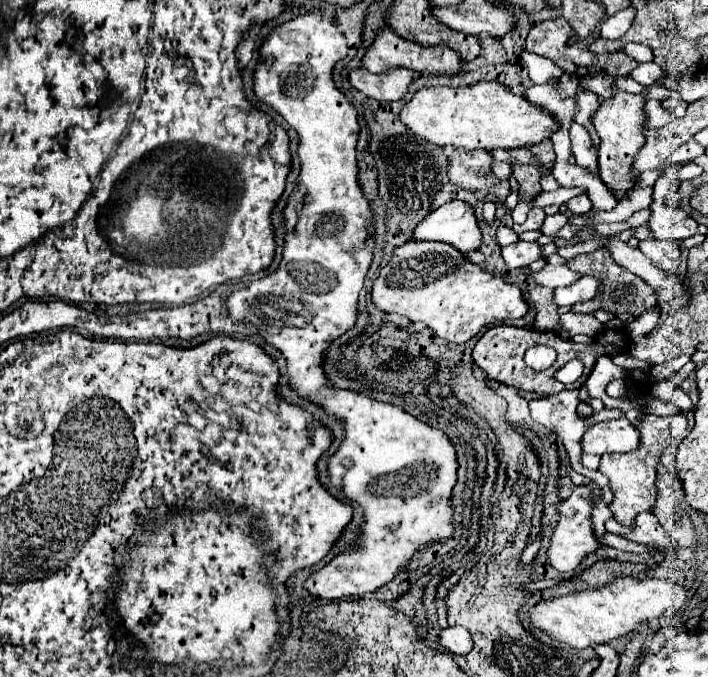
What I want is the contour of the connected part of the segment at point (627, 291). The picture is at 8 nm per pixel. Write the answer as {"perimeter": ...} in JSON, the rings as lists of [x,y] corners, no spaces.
{"perimeter":[[[602,249],[602,251],[596,251],[592,255],[578,255],[574,257],[570,263],[568,263],[570,269],[582,273],[582,275],[594,275],[602,281],[602,289],[598,293],[598,297],[594,297],[594,301],[588,301],[588,303],[580,303],[580,305],[574,305],[572,311],[574,313],[592,313],[600,307],[604,307],[606,311],[614,313],[614,315],[622,315],[622,313],[630,313],[630,315],[640,315],[642,311],[650,311],[656,307],[656,301],[654,301],[654,291],[650,289],[650,285],[646,285],[638,275],[626,271],[624,267],[620,267],[612,255]]]}

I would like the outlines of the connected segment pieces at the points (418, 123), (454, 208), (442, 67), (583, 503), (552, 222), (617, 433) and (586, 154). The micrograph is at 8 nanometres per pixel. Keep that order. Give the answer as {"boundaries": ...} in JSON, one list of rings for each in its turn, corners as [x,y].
{"boundaries":[[[[476,83],[470,87],[430,87],[420,89],[400,113],[402,123],[418,137],[440,147],[454,149],[518,149],[536,145],[560,129],[552,113],[532,105],[522,95],[514,95],[502,83]]],[[[450,201],[438,207],[418,229],[414,231],[416,241],[444,241],[460,249],[462,253],[470,253],[480,249],[482,231],[478,227],[474,209],[466,201]]],[[[388,27],[378,33],[374,45],[368,49],[366,57],[362,59],[362,65],[368,71],[378,73],[378,75],[382,75],[382,73],[386,73],[388,69],[394,69],[394,67],[406,67],[406,69],[412,69],[412,71],[418,71],[418,73],[428,73],[428,75],[458,75],[462,71],[462,59],[454,49],[444,47],[444,45],[424,47],[420,43],[402,39],[398,33],[390,31]]],[[[590,485],[576,487],[574,493],[566,501],[562,501],[562,505],[560,505],[560,523],[554,529],[552,545],[548,549],[548,561],[554,569],[558,569],[562,573],[574,571],[590,553],[594,553],[600,547],[600,543],[594,535],[594,529],[592,529],[594,503],[596,503],[596,499],[592,495]]],[[[562,212],[547,215],[543,222],[541,231],[546,236],[554,236],[568,221],[568,216]]],[[[626,417],[614,421],[602,421],[590,427],[582,437],[582,451],[604,455],[610,451],[632,453],[640,445],[640,433]]],[[[572,123],[570,125],[570,139],[572,139],[572,153],[576,157],[576,163],[586,167],[588,171],[596,171],[596,149],[592,147],[592,139],[588,131],[582,125]]]]}

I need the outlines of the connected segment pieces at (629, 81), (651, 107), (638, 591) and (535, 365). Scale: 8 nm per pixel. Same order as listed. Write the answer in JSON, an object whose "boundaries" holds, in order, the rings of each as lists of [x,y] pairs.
{"boundaries":[[[[624,75],[624,77],[616,77],[616,87],[624,89],[624,91],[634,91],[634,93],[644,93],[646,89],[642,85],[638,85],[632,77]]],[[[646,99],[644,109],[646,109],[646,117],[648,117],[650,125],[662,125],[662,127],[664,127],[670,119],[674,119],[672,111],[668,111],[668,109],[666,109],[660,101],[656,101],[656,99]]],[[[618,577],[612,583],[596,591],[582,591],[566,595],[554,601],[540,601],[532,607],[532,623],[550,633],[556,641],[568,643],[574,649],[586,649],[600,643],[612,643],[638,625],[652,623],[664,615],[674,615],[688,601],[688,591],[668,579],[638,579],[638,577]]],[[[536,345],[528,349],[524,361],[532,369],[548,369],[554,363],[554,349],[545,345]]]]}

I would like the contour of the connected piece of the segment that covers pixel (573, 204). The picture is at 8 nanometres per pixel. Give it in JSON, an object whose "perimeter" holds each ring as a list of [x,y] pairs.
{"perimeter":[[[578,195],[578,197],[570,199],[566,205],[568,205],[568,211],[572,215],[588,215],[590,207],[592,207],[592,203],[590,203],[590,199],[586,195]]]}

